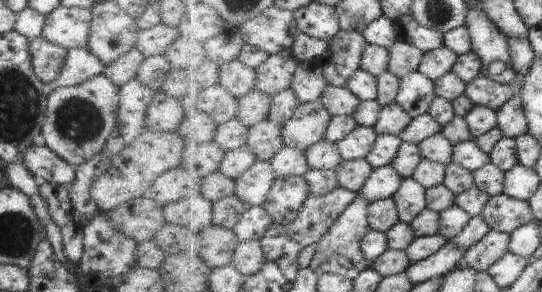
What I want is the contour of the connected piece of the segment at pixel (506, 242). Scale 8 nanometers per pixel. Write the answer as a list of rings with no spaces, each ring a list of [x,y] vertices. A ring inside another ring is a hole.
[[[492,229],[484,240],[471,246],[465,254],[465,264],[479,271],[489,271],[511,252],[512,235]]]

